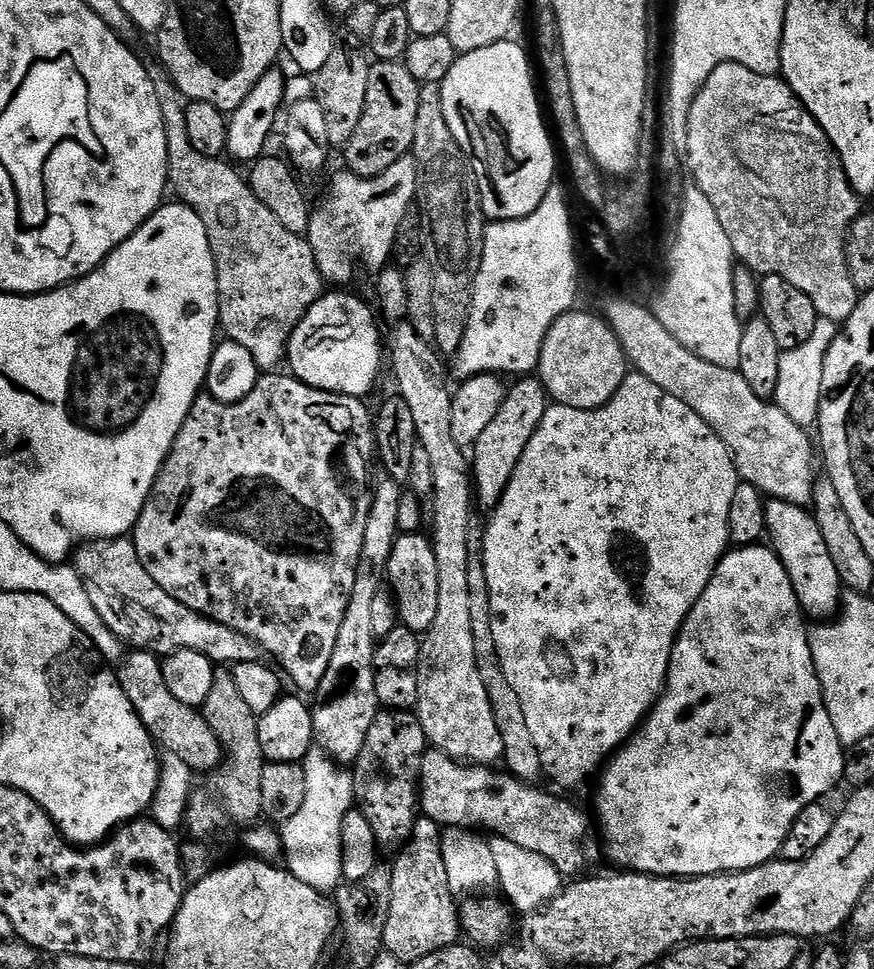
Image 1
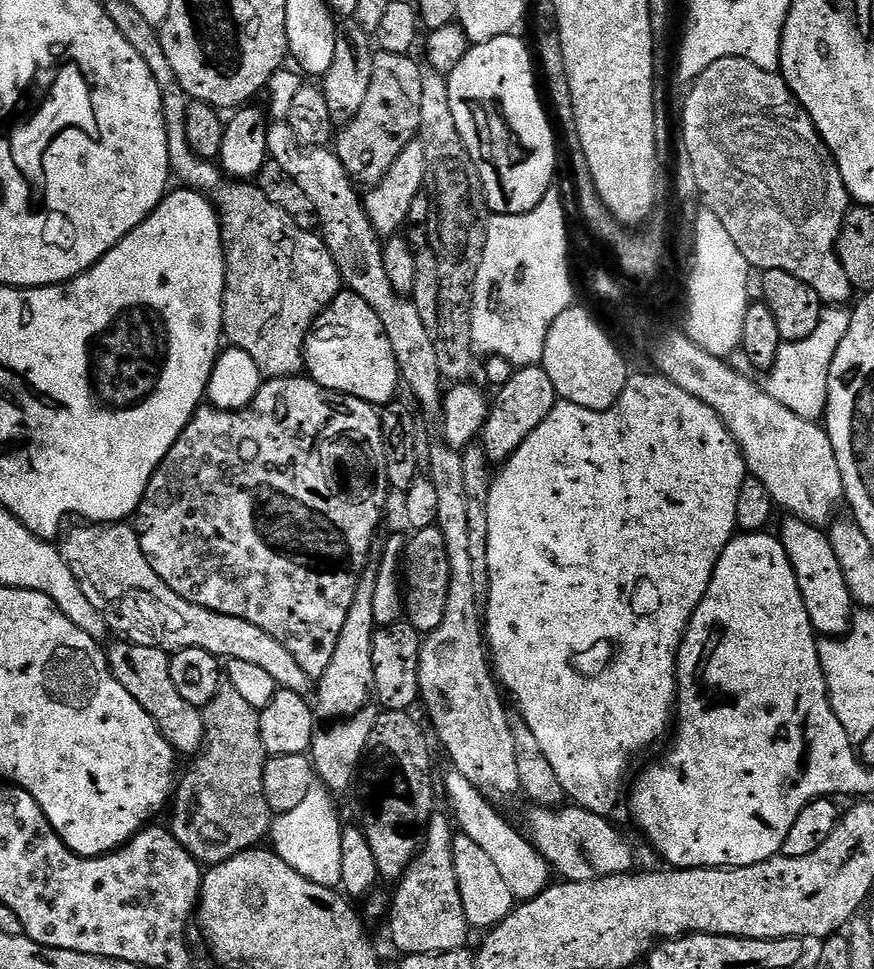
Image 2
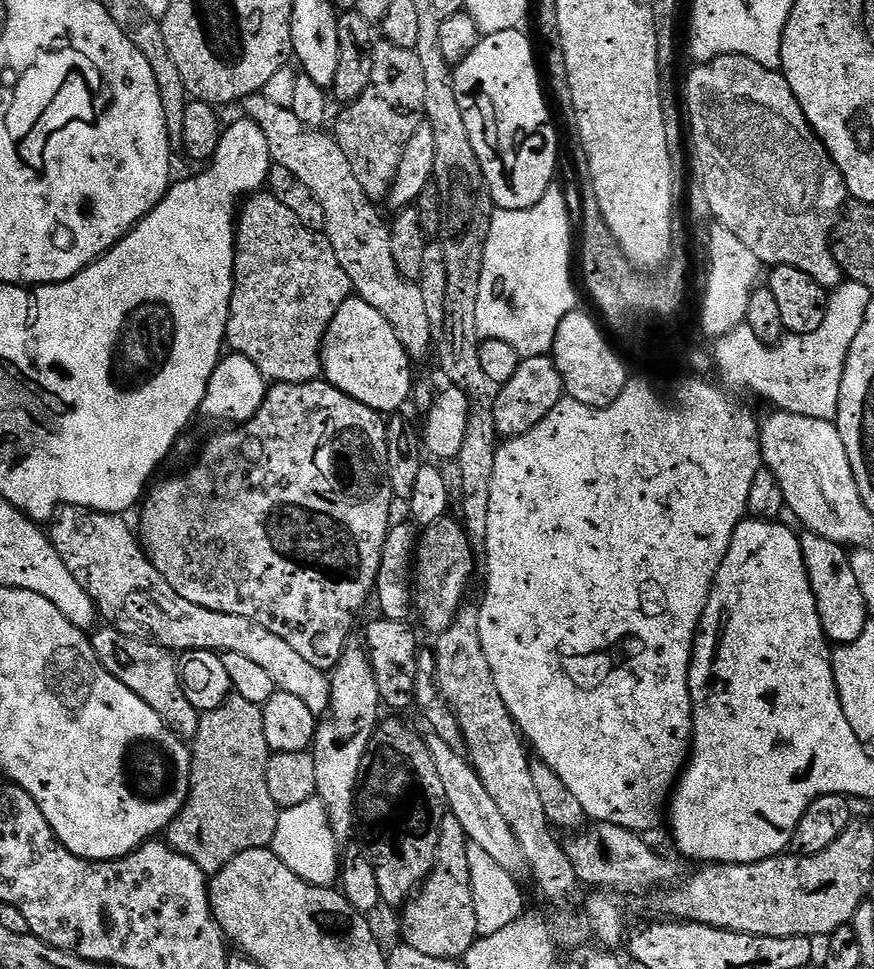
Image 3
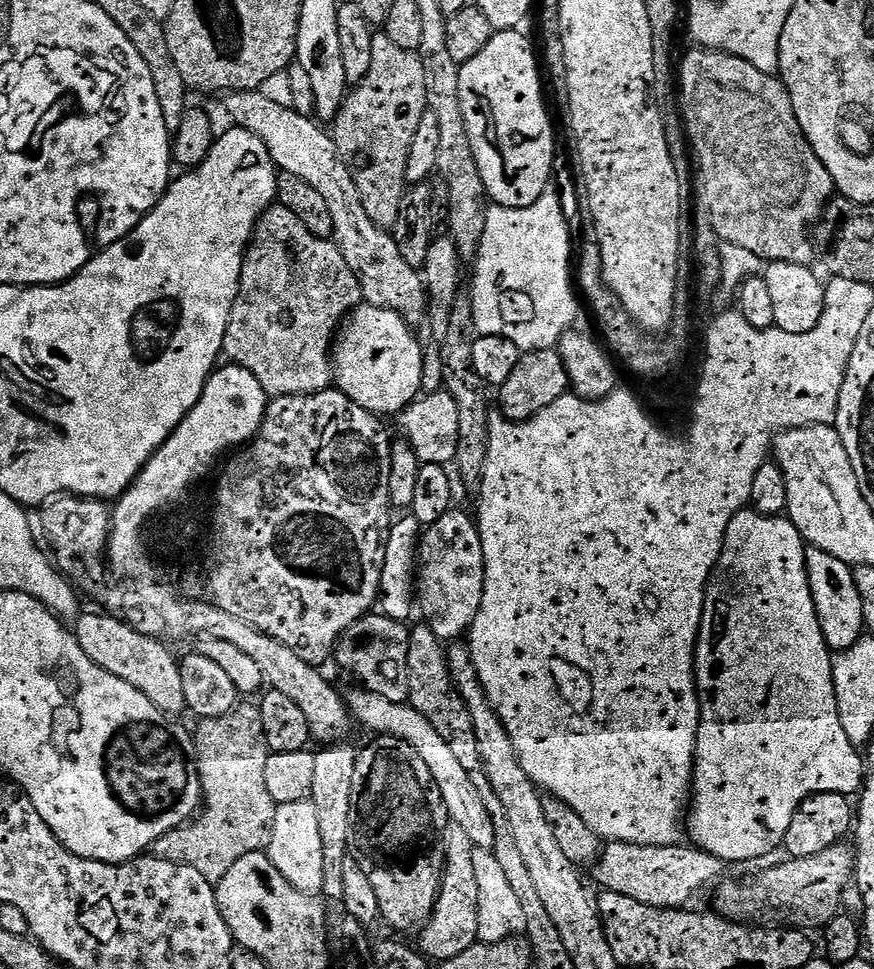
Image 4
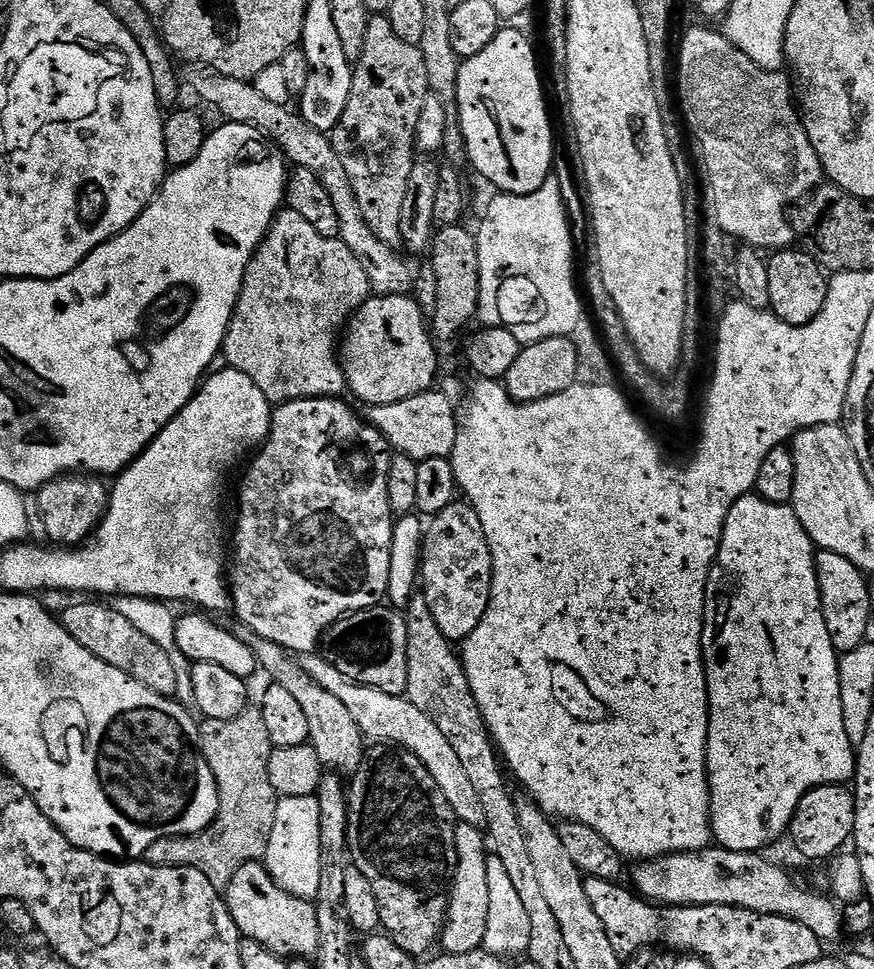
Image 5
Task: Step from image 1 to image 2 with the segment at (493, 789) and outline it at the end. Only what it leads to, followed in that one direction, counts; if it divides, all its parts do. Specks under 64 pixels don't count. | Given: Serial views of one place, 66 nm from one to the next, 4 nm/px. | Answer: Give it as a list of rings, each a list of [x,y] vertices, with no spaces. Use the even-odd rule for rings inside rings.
[[[579,806],[561,808],[529,807],[526,835],[551,871],[561,881],[590,882],[607,876],[622,876],[633,871],[632,848],[607,816],[599,816]]]

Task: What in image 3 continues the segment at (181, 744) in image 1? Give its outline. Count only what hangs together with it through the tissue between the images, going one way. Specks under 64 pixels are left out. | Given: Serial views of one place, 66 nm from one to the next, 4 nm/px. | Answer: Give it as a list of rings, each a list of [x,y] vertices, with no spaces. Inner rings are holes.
[[[97,627],[90,636],[92,649],[99,658],[100,665],[110,674],[114,674],[114,678],[118,678],[122,686],[134,690],[134,694],[138,694],[138,698],[142,698],[142,702],[146,702],[146,706],[150,706],[150,710],[154,710],[154,714],[158,714],[158,718],[162,718],[162,722],[177,736],[195,737],[201,713],[196,712],[190,702],[186,702],[186,694],[182,694],[182,686],[178,686],[176,656],[169,649],[154,644],[151,640],[139,640],[122,634],[114,627],[103,627]]]

